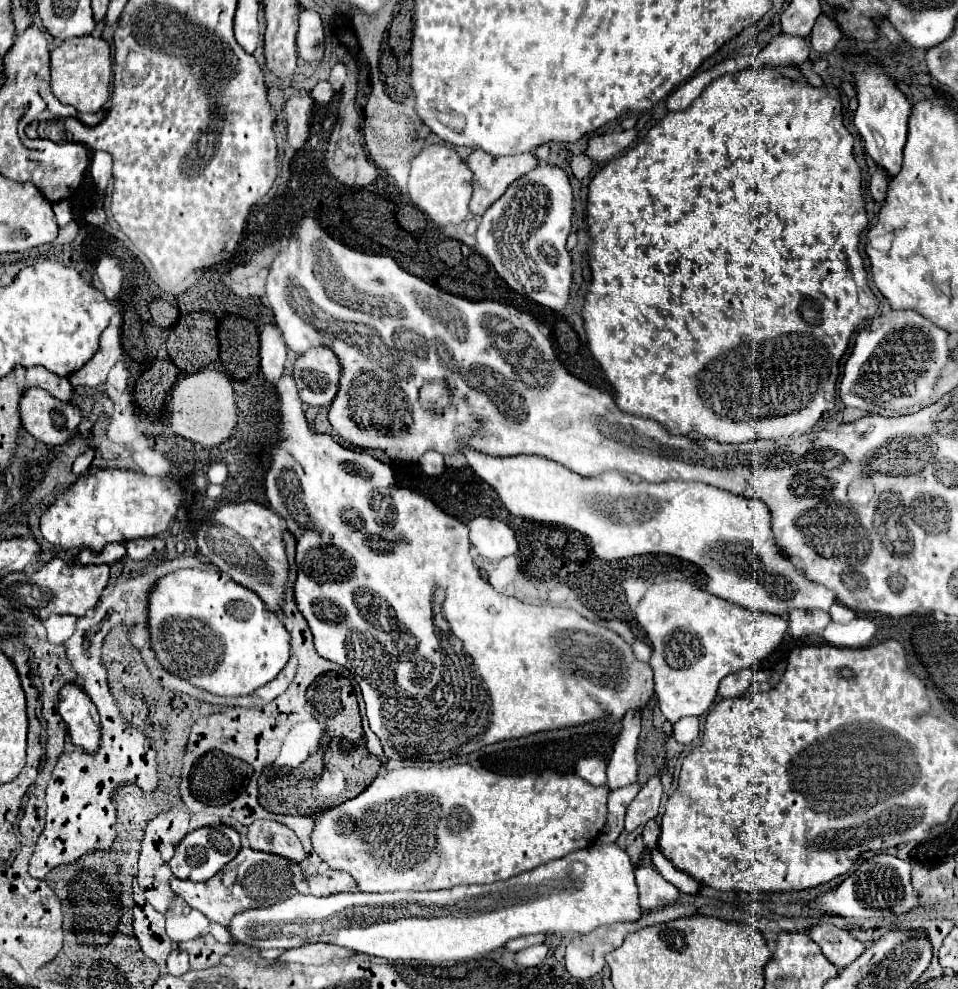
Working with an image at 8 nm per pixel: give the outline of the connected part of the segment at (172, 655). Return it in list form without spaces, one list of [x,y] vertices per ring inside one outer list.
[[[180,569],[176,573],[170,573],[168,579],[160,579],[154,583],[154,587],[148,593],[146,605],[150,645],[158,663],[168,673],[212,695],[250,695],[258,687],[272,681],[290,657],[290,637],[282,621],[266,609],[266,605],[256,593],[234,583],[226,573]]]

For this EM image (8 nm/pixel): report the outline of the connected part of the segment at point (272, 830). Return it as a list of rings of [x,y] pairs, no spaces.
[[[258,819],[248,827],[248,843],[256,851],[268,851],[300,863],[304,859],[304,849],[300,839],[286,825],[278,821]]]

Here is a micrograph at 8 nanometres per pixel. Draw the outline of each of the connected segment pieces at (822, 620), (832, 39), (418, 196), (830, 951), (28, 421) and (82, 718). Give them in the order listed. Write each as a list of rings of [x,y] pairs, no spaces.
[[[792,609],[788,613],[788,635],[798,639],[810,633],[816,633],[824,629],[830,623],[830,615],[826,611],[804,611],[804,609]]]
[[[820,15],[812,27],[812,35],[810,35],[810,43],[812,43],[812,49],[820,51],[820,53],[826,53],[826,51],[832,51],[836,47],[836,43],[840,41],[842,37],[842,31],[838,27],[838,23],[834,23],[832,17],[828,15]]]
[[[432,143],[412,159],[408,195],[410,201],[436,225],[462,223],[468,217],[468,201],[472,197],[472,171],[452,145]]]
[[[816,925],[808,929],[808,937],[816,941],[822,953],[838,967],[844,969],[854,959],[858,959],[864,951],[864,945],[852,937],[850,931],[838,929],[834,925]]]
[[[28,387],[20,399],[20,417],[26,431],[46,445],[70,441],[82,421],[82,411],[70,401],[60,401],[40,387]]]
[[[66,683],[60,689],[58,711],[68,725],[74,745],[80,745],[86,751],[96,751],[100,741],[100,723],[98,711],[88,693],[76,683]]]

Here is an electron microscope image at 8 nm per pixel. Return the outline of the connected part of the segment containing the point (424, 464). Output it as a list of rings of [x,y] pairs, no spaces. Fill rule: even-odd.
[[[427,451],[419,461],[421,470],[429,476],[441,475],[444,472],[444,458],[436,451]]]

